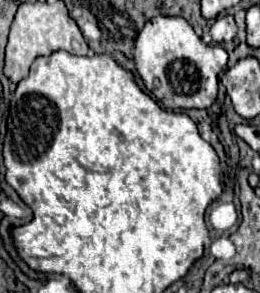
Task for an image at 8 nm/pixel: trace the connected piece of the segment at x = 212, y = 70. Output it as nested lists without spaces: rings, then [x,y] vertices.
[[[155,16],[145,22],[135,42],[135,70],[145,88],[167,110],[205,110],[217,100],[219,72],[227,64],[227,52],[219,44],[205,44],[181,16]]]

